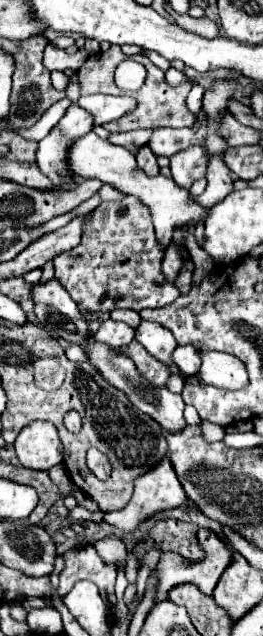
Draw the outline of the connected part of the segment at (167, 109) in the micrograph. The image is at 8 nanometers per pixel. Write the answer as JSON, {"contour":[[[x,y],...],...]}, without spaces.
{"contour":[[[147,58],[139,60],[141,64],[145,64],[147,68],[147,80],[141,86],[141,90],[131,92],[131,96],[135,96],[137,100],[137,108],[129,114],[125,114],[123,118],[119,118],[117,122],[107,122],[105,130],[109,132],[129,132],[129,130],[137,130],[137,128],[157,128],[157,126],[169,126],[169,128],[189,128],[195,122],[193,112],[189,112],[187,104],[185,104],[185,92],[191,90],[191,84],[179,84],[179,86],[169,86],[169,82],[165,80],[165,72],[161,68],[157,68],[153,62],[149,62]]]}

